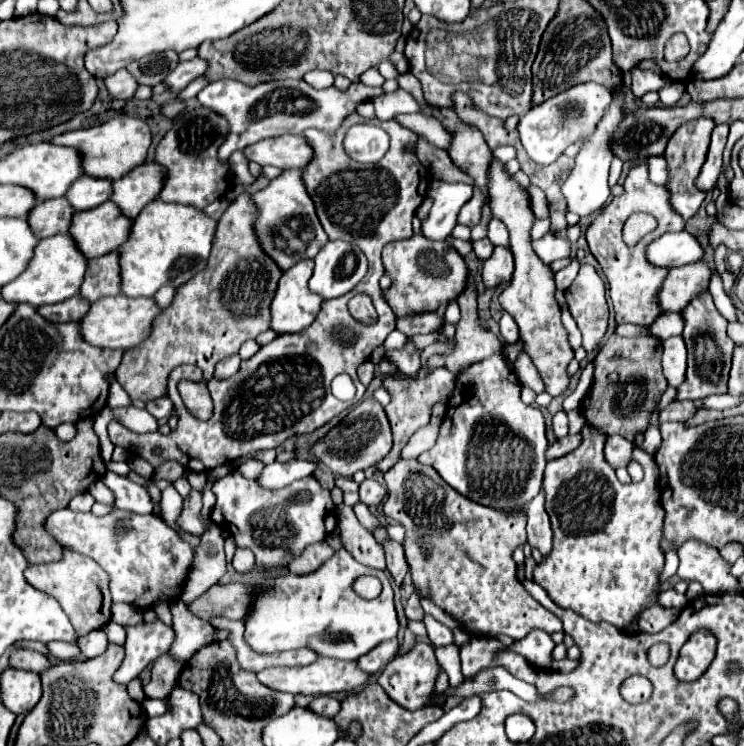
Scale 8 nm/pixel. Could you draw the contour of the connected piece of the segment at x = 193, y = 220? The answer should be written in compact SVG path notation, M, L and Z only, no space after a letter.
M152 200L136 218L130 238L120 246L122 292L126 296L154 296L162 286L182 286L206 268L216 234L216 220L202 210Z

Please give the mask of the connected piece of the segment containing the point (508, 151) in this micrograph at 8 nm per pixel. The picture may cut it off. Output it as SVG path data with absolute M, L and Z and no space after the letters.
M502 146L493 151L493 156L498 158L501 162L507 163L516 158L517 152L512 146Z

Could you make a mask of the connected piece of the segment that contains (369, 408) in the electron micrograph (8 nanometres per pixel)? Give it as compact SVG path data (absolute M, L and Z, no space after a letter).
M366 398L358 406L354 406L340 424L330 428L330 432L324 438L320 438L314 446L310 446L310 452L314 454L316 462L328 466L334 474L352 476L358 470L376 466L390 452L390 448L392 448L392 432L384 408L374 398Z

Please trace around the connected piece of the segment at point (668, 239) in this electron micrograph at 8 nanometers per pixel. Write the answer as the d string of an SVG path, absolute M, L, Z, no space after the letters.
M686 230L660 236L648 246L648 260L662 268L676 268L704 258L704 248Z

